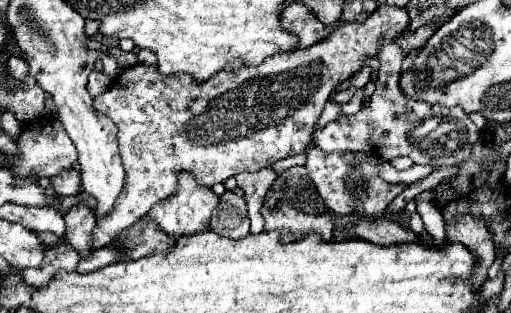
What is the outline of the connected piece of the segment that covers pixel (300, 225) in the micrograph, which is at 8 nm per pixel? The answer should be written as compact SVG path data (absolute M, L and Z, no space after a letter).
M292 167L284 171L276 181L274 187L266 193L264 205L262 205L262 217L264 217L264 231L274 231L274 229L286 229L292 233L292 239L298 239L304 233L318 231L322 239L330 241L332 231L334 231L334 215L328 211L326 205L322 203L314 183L310 183L306 167Z

